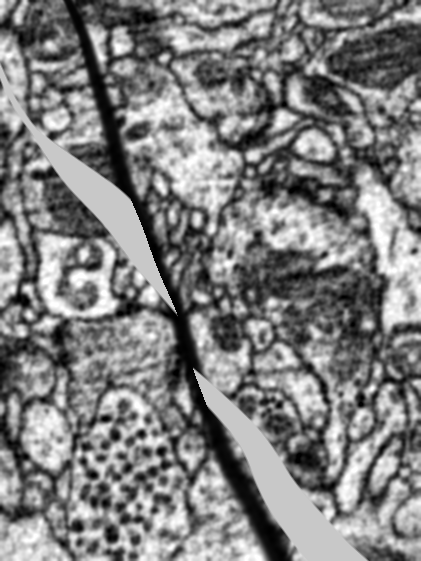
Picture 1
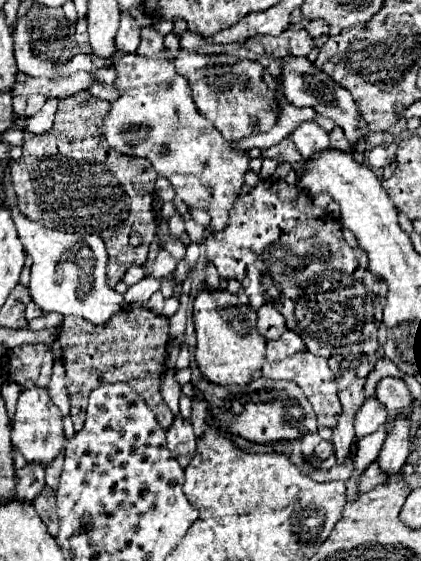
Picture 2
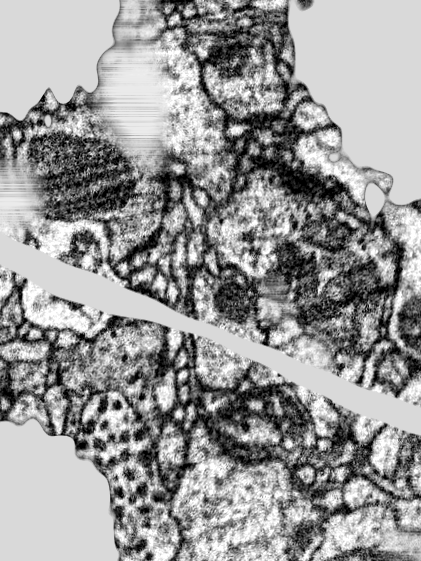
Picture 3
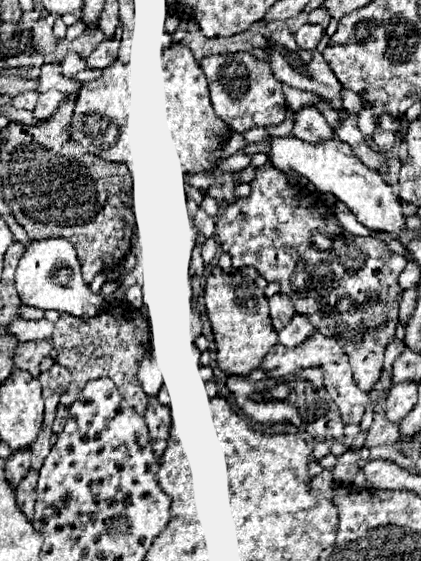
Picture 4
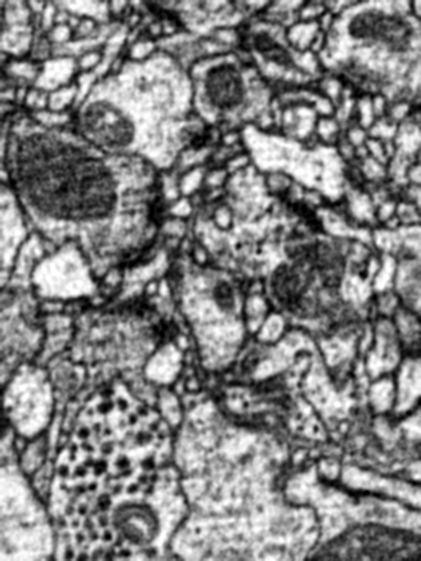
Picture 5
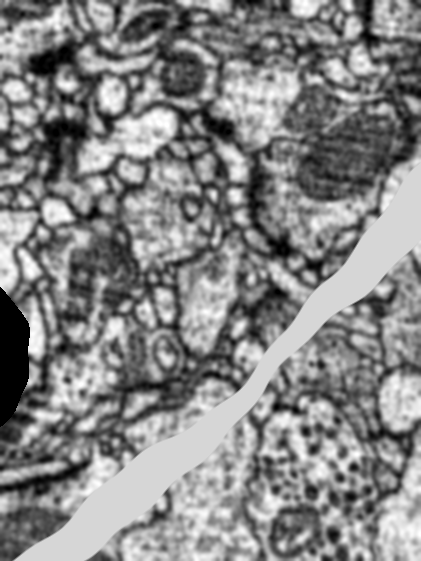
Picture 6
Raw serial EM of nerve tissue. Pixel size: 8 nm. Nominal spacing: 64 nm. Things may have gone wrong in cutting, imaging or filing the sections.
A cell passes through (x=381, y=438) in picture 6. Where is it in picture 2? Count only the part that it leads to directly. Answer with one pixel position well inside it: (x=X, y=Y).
(x=30, y=482)

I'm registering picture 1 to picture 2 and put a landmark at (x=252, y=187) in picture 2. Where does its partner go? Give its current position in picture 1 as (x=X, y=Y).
(x=240, y=189)

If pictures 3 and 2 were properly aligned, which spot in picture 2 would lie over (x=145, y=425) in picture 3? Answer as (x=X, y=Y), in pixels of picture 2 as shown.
(x=152, y=408)

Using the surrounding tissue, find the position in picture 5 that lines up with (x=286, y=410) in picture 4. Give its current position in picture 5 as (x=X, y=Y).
(x=268, y=413)

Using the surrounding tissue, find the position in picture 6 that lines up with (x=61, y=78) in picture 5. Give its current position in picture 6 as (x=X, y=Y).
(x=348, y=66)

